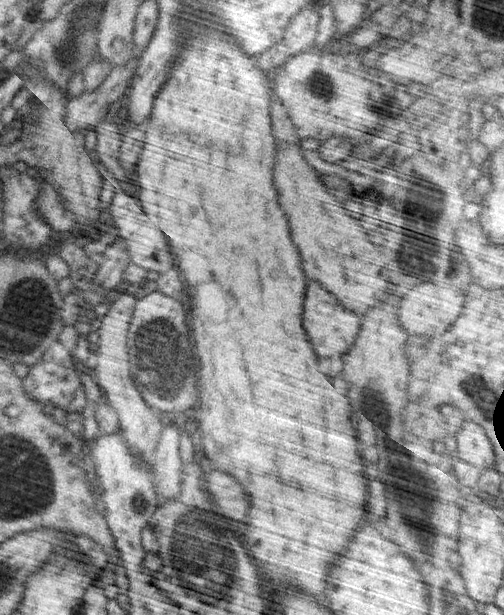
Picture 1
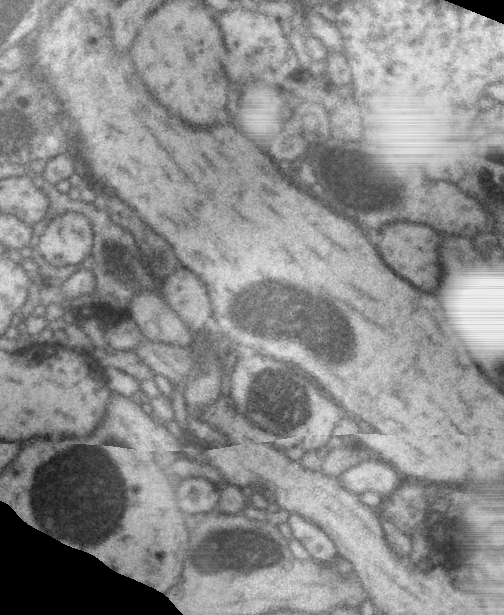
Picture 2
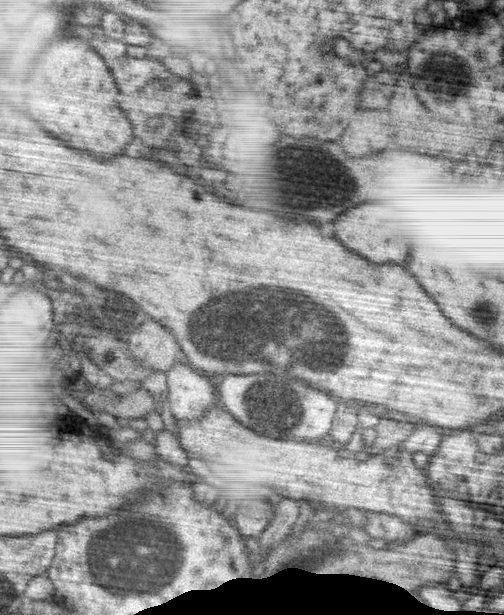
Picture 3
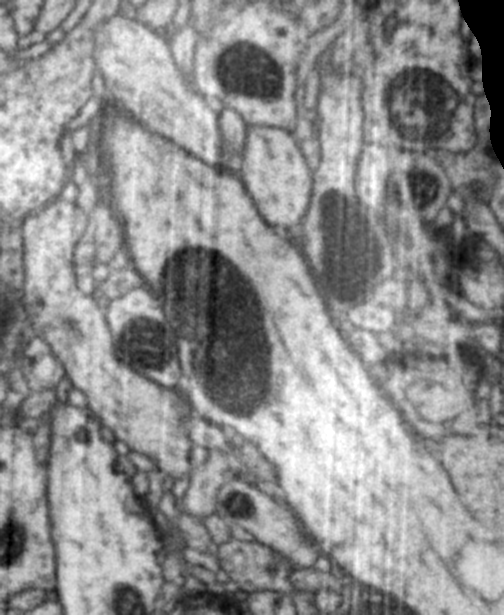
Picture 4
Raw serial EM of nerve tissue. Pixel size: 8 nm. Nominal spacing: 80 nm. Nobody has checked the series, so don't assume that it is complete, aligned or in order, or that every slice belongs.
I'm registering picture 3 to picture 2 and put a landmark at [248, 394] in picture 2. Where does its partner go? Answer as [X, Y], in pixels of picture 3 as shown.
[243, 412]

